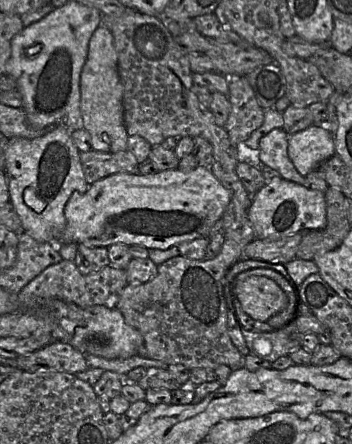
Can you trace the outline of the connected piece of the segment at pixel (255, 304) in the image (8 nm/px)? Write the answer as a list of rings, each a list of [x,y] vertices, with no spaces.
[[[250,276],[242,282],[233,280],[233,295],[252,319],[266,322],[286,307],[288,298],[281,287],[264,276]]]

